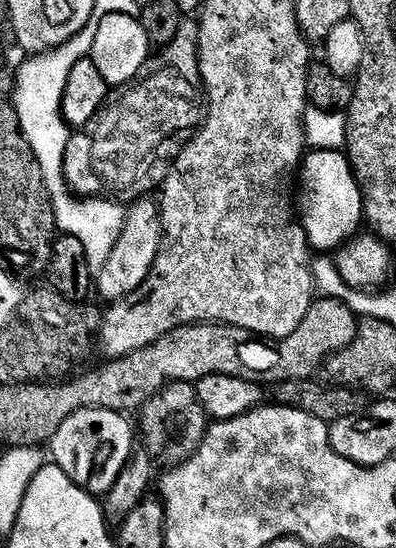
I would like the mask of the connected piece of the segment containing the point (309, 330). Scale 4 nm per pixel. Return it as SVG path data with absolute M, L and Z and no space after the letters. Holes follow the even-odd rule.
M316 300L311 306L311 313L297 327L297 331L282 342L278 347L271 347L263 357L263 369L271 373L274 369L280 369L284 378L292 381L305 381L316 376L315 372L319 369L319 361L327 357L327 353L339 353L351 348L356 344L360 322L357 314L350 305L339 301ZM340 301L340 302L339 302ZM356 320L356 321L355 321Z

